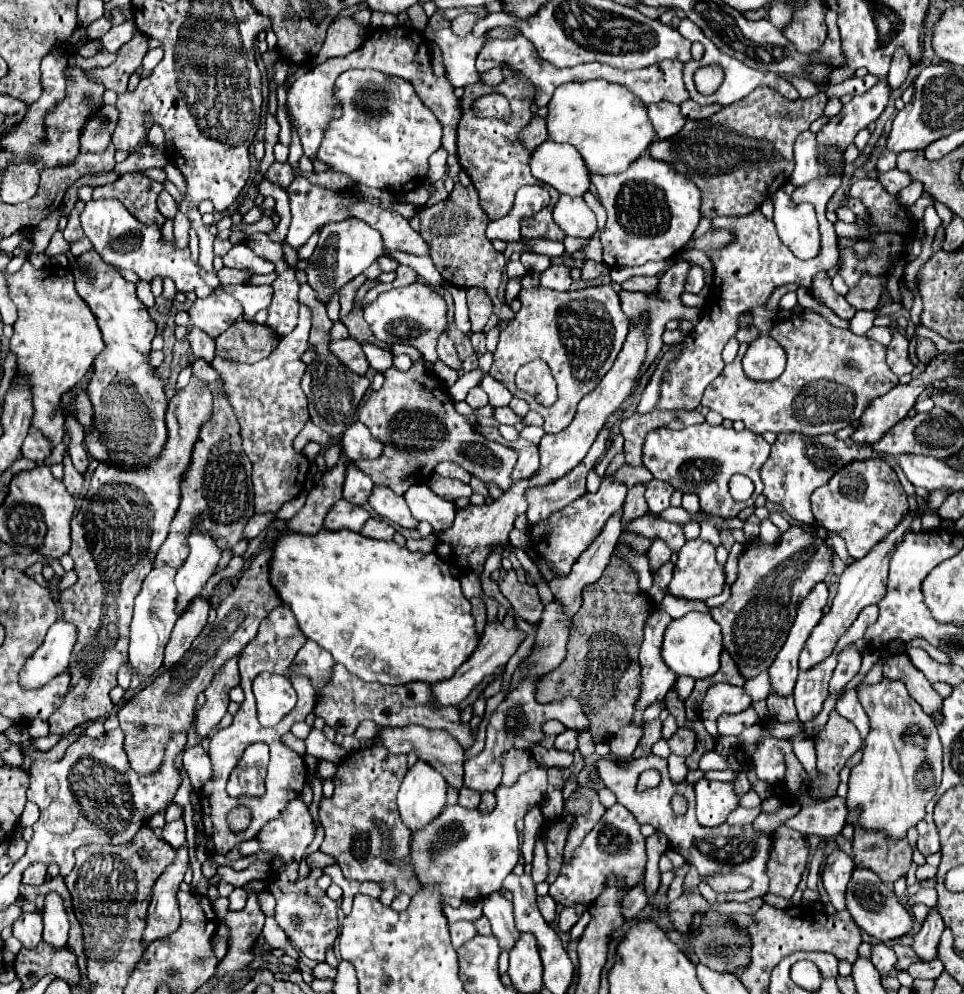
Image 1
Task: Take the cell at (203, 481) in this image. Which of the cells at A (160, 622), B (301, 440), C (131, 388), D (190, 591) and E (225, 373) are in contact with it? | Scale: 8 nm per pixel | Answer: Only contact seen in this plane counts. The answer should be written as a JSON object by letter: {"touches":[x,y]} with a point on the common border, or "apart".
{"A":{"touches":[165,566]},"B":"apart","C":"apart","D":{"touches":[189,546]},"E":{"touches":[239,433]}}

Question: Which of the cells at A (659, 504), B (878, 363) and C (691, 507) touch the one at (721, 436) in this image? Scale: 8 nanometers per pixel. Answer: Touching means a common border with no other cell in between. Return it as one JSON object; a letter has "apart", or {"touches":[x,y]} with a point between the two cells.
{"A":{"touches":[665,481]},"B":{"touches":[753,431]},"C":{"touches":[696,496]}}

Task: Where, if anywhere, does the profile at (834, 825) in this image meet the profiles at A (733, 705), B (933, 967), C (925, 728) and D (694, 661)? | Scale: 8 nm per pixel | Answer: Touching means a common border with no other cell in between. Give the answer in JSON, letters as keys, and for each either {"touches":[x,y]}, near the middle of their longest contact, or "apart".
{"A":"apart","B":"apart","C":{"touches":[847,804]},"D":"apart"}

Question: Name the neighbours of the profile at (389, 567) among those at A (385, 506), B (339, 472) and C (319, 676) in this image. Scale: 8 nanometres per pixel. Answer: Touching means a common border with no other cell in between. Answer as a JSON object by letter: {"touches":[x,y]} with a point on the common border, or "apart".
{"A":"apart","B":{"touches":[304,534]},"C":{"touches":[322,648]}}

